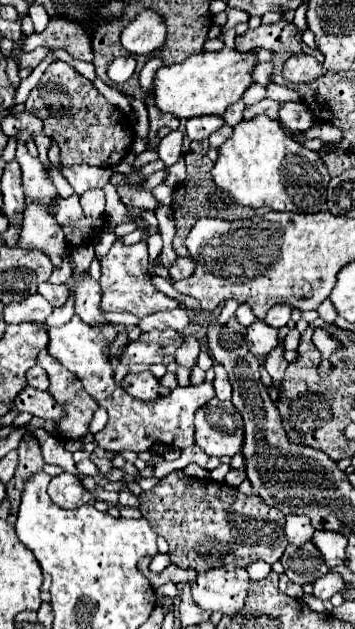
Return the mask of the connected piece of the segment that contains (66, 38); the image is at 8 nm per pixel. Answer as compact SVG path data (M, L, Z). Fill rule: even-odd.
M54 16L50 18L46 30L38 34L30 34L22 42L22 52L30 52L38 46L48 46L48 48L64 48L68 50L74 58L92 62L94 52L92 52L92 40L90 40L90 28L82 22L70 20L66 16Z

